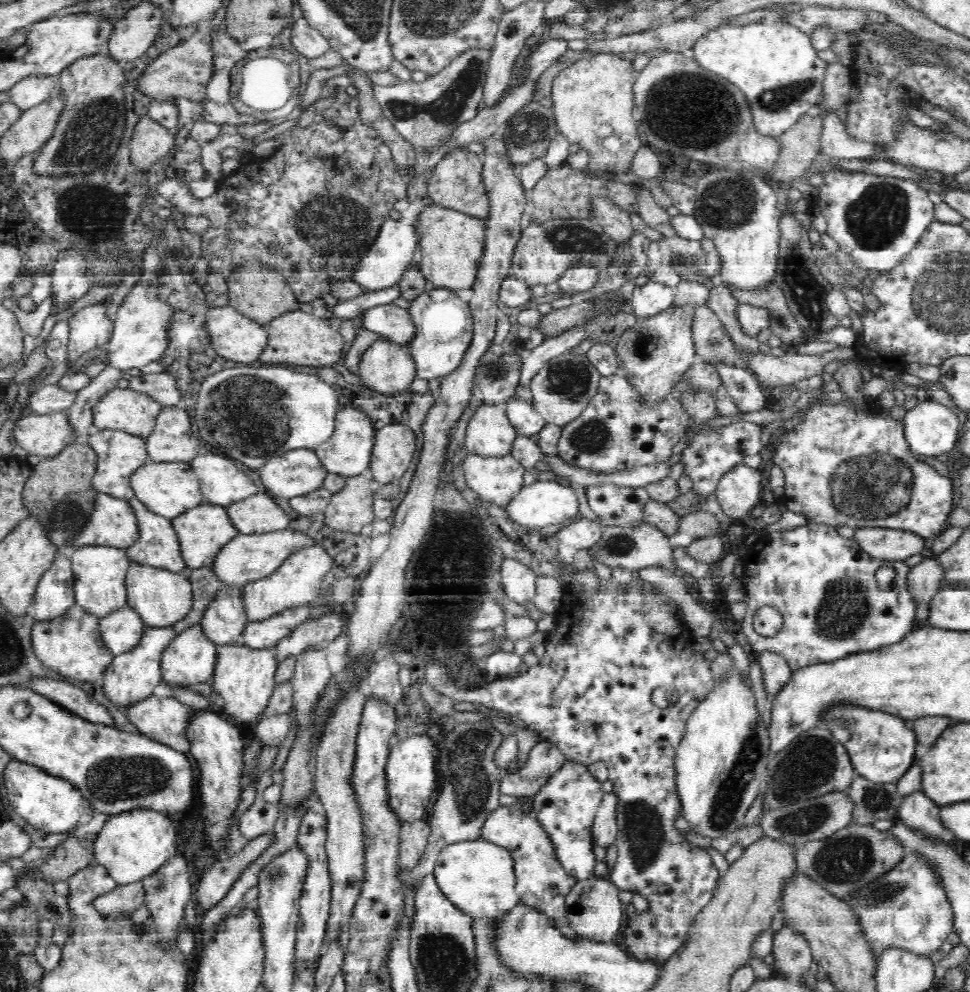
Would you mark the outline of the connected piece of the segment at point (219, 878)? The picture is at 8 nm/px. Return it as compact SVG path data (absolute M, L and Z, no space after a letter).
M273 831L258 836L250 840L238 854L232 858L222 858L217 864L210 866L210 870L204 874L196 888L196 906L200 906L200 914L204 914L212 906L216 906L226 893L232 888L232 885L242 871L256 860L260 853L263 853L270 843L274 840Z

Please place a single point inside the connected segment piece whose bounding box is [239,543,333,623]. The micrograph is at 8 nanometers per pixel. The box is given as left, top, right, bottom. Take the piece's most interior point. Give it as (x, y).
(298, 580)

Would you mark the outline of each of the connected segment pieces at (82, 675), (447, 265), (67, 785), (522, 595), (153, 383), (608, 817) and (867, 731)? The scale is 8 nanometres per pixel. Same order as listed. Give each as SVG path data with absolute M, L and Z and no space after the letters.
M74 605L66 614L33 624L31 638L37 657L60 678L73 682L101 681L106 667L115 657L102 642L99 622L101 617Z
M431 205L418 214L415 228L417 235L420 235L420 272L429 287L446 287L456 291L476 284L488 240L485 219Z
M10 760L3 772L3 778L9 803L16 815L36 829L68 834L73 833L78 827L83 828L93 818L90 802L82 796L76 786L64 778L48 774L33 763Z
M506 558L502 562L501 583L507 598L512 598L516 602L526 602L532 600L536 594L536 573L522 566L519 560Z
M167 372L158 373L132 373L129 386L133 390L148 394L154 400L161 402L163 406L180 405L181 396L177 387L176 379Z
M604 793L592 826L593 842L596 845L608 848L617 839L617 809L616 793Z
M836 706L834 714L830 714L830 718L826 718L826 730L834 734L833 740L846 747L846 753L852 761L853 769L857 776L867 778L874 783L888 783L897 781L904 776L909 770L910 765L914 763L916 752L916 736L910 728L909 722L902 718L894 718L890 714L882 714L878 710L836 710L840 708Z

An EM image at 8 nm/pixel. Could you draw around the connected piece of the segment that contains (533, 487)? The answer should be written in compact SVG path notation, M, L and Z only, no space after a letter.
M538 480L534 484L530 484L530 486L522 488L505 511L512 522L525 526L532 533L536 530L539 531L544 526L550 526L550 524L570 522L580 510L578 506L580 506L578 496L571 487L563 486L563 484L556 481L541 482Z

